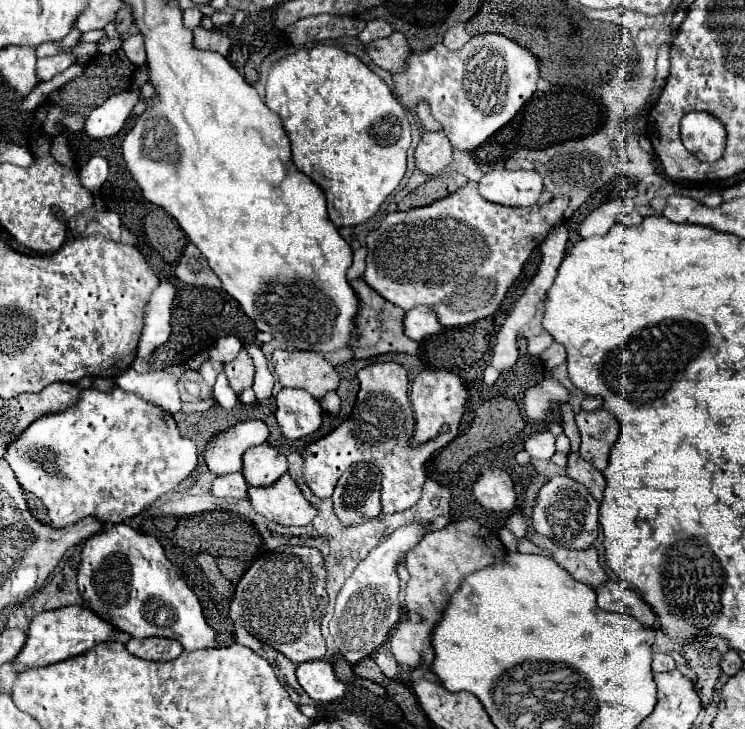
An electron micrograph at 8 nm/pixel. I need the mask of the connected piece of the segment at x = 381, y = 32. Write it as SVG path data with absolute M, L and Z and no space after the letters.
M371 21L371 23L367 23L367 27L361 31L359 39L361 39L365 45L369 45L371 41L389 37L391 33L393 33L393 29L391 29L385 21Z

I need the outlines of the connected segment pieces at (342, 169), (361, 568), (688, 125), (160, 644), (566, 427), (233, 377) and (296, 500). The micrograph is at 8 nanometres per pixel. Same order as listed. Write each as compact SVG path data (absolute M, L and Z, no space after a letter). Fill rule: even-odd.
M317 45L299 49L269 69L267 107L277 113L291 139L293 161L309 175L327 195L329 219L337 227L355 227L371 219L383 201L395 191L407 171L407 149L411 145L411 125L403 105L397 101L389 85L375 75L359 57L333 47Z
M431 521L425 523L407 523L399 529L395 529L379 547L375 547L353 571L353 575L347 579L347 583L343 585L343 589L337 595L337 603L335 603L335 615L329 623L329 631L335 639L335 645L339 647L339 651L343 653L343 657L349 663L359 661L361 657L367 657L367 653L371 653L371 649L379 649L381 645L381 637L387 639L387 635L393 631L393 627L399 623L399 575L397 575L397 567L405 561L405 555L415 549L419 545L419 541L429 533ZM383 603L385 605L385 613L383 613ZM385 623L385 627L381 625ZM353 629L355 631L373 631L373 635L377 635L377 647L375 643L371 643L367 647L367 643L357 643L361 639L353 639Z
M689 113L681 119L681 139L703 163L715 163L723 157L727 147L725 125L711 113Z
M145 637L145 639L129 639L127 649L131 655L147 659L147 661L171 661L181 655L183 647L175 639L167 637Z
M569 405L561 407L561 417L563 417L563 431L571 441L571 451L577 453L579 451L579 429L577 429L577 423L575 423L573 409Z
M241 349L239 355L229 365L227 363L223 365L223 373L227 375L229 385L237 397L241 397L245 389L253 387L253 371L255 371L253 359L245 349Z
M291 475L271 487L249 487L249 501L257 513L279 525L309 525L317 515Z

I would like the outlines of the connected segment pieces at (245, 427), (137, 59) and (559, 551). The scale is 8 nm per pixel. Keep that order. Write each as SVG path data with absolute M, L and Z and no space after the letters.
M243 421L213 437L205 447L205 463L215 475L243 471L243 453L267 443L269 427L263 421Z
M141 33L125 37L123 39L123 51L125 51L127 59L131 63L135 63L137 67L147 61L147 57L145 57L145 45L143 45L143 35Z
M553 547L551 557L575 579L589 587L601 587L607 581L603 567L599 565L599 555L595 547L587 551L567 551L563 547Z

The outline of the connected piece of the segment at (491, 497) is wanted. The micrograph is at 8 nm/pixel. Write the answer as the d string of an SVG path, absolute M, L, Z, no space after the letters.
M489 467L473 487L475 499L489 511L509 511L515 509L517 495L513 479L507 471L499 467Z

